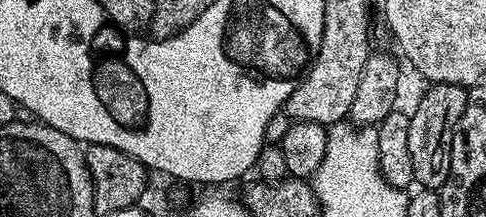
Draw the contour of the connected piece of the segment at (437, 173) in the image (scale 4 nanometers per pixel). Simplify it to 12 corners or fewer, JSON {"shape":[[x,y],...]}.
{"shape":[[433,83],[409,113],[414,182],[440,190],[451,171],[464,85]]}

